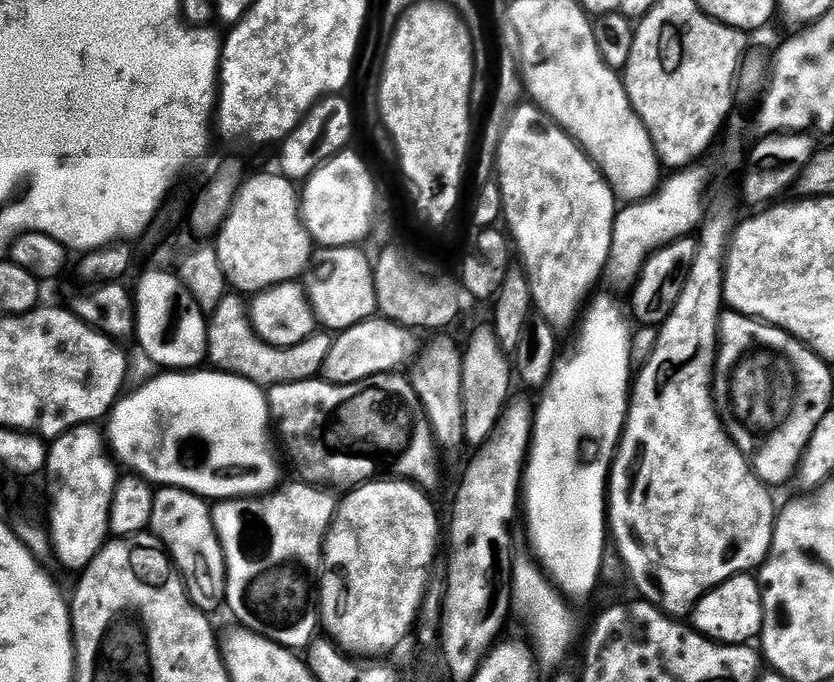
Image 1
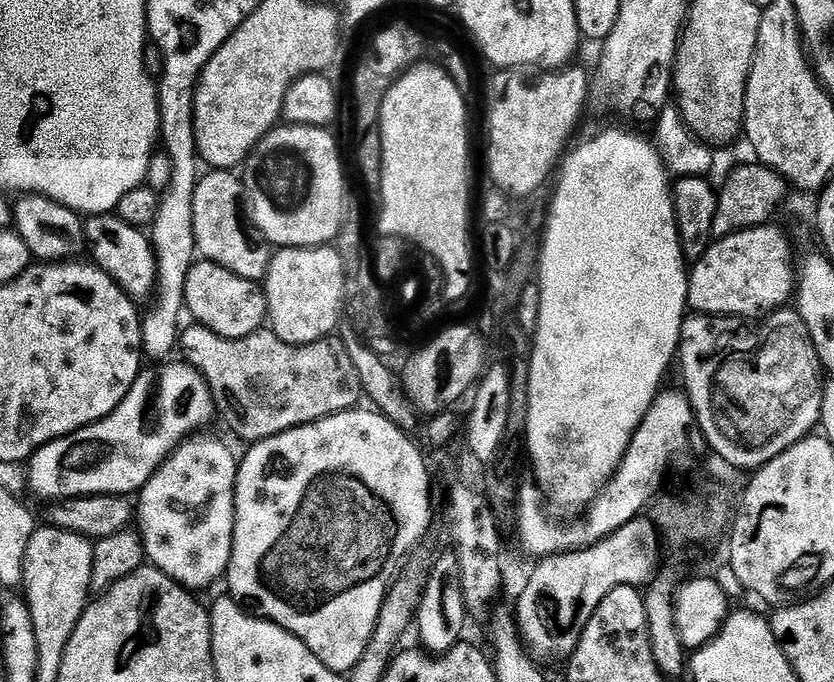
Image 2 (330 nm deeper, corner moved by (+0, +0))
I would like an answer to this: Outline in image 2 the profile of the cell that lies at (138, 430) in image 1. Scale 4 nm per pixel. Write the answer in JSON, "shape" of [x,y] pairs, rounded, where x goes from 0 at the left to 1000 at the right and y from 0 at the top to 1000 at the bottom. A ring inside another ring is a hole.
{"shape":[[[219,538],[199,541],[183,575],[176,550],[164,551],[149,588],[128,613],[73,645],[62,645],[38,664],[32,685],[40,724],[53,733],[80,736],[94,727],[167,723],[217,650],[257,610],[257,588],[242,548],[233,538]]]}

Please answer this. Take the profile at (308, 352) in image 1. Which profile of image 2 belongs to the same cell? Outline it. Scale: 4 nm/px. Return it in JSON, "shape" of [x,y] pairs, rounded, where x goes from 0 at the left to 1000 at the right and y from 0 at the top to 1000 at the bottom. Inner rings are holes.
{"shape":[[[231,474],[216,490],[215,515],[229,538],[242,548],[257,588],[258,603],[269,622],[288,645],[306,648],[338,636],[363,622],[374,622],[392,610],[415,604],[428,597],[434,587],[429,543],[420,528],[410,499],[394,496],[375,504],[344,504],[325,484],[313,484],[295,496],[277,499],[257,490],[257,484]]]}

